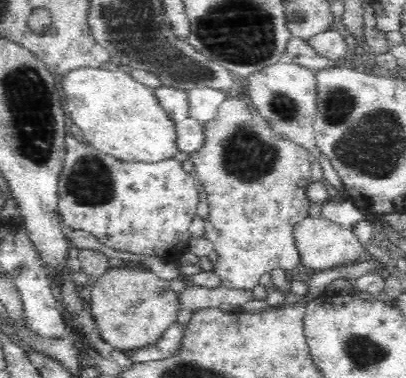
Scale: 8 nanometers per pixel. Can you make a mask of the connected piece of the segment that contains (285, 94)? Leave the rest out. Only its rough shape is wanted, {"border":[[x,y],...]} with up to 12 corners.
{"border":[[266,65],[247,79],[252,110],[315,148],[315,72]]}

